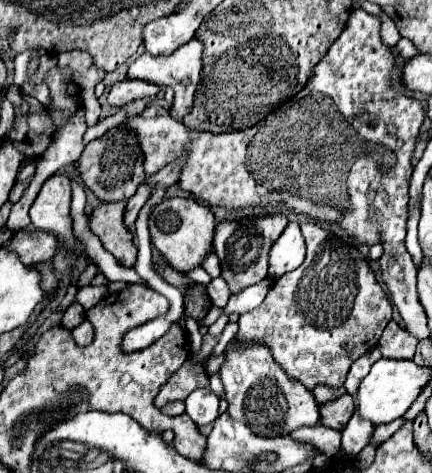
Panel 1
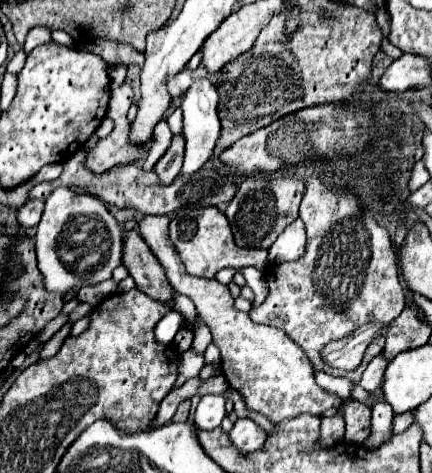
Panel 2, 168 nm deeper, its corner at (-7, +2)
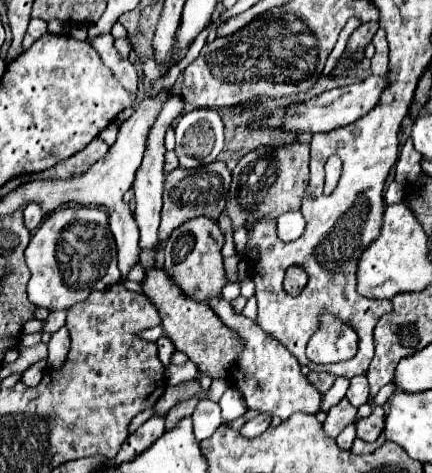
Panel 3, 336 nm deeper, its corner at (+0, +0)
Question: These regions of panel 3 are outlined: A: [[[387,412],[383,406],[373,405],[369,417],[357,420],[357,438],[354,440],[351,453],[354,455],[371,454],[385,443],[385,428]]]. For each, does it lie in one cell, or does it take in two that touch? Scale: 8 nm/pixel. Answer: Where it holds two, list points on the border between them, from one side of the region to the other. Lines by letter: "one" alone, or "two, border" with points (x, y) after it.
A: two, border (382, 434), (372, 442), (357, 438)

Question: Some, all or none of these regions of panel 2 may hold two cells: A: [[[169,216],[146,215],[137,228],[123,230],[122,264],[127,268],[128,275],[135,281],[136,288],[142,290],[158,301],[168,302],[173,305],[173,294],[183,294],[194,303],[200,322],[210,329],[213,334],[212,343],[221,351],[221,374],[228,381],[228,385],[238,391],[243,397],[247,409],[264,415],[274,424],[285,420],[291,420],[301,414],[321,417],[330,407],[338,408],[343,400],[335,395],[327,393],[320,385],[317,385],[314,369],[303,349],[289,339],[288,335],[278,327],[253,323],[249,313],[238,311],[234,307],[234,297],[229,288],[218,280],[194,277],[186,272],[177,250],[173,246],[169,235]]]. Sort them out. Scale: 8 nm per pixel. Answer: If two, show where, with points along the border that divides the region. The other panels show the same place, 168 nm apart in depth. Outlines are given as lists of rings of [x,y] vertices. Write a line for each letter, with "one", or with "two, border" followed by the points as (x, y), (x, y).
A: two, border (137, 228), (137, 232), (162, 267), (166, 281), (176, 293)

